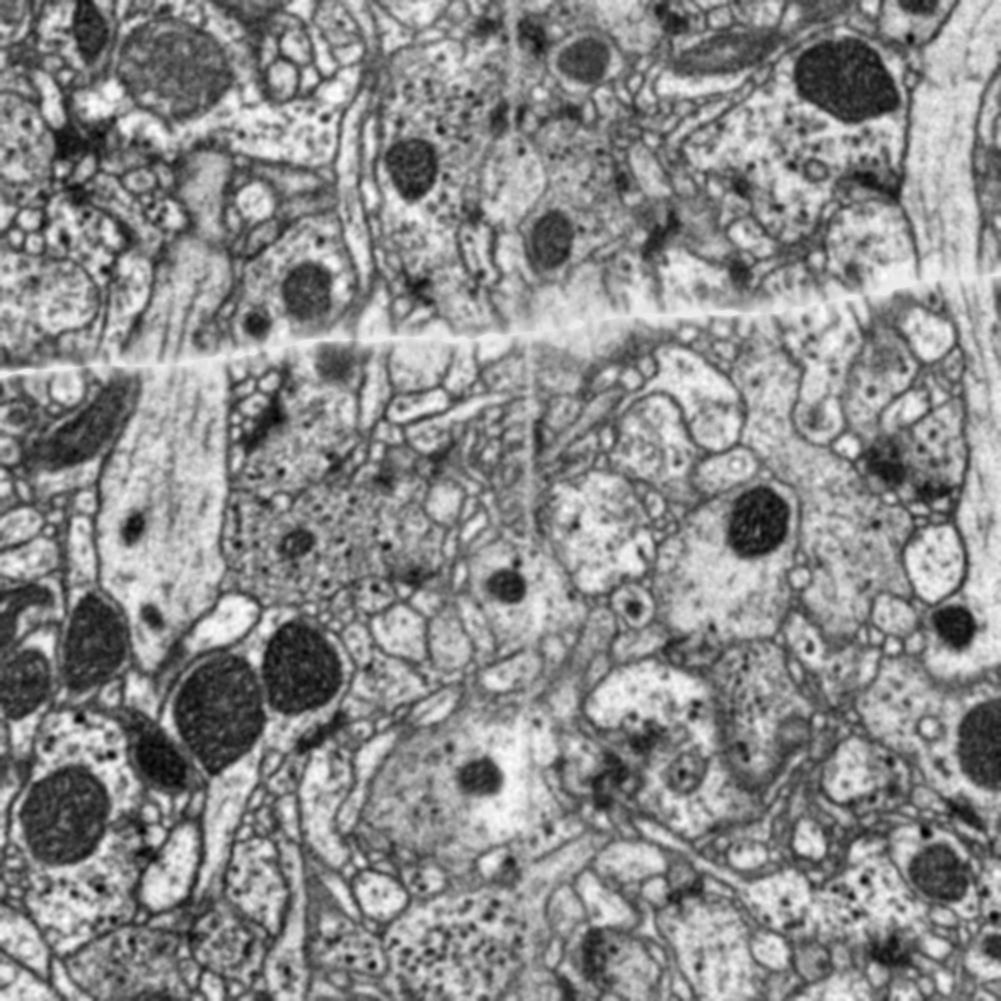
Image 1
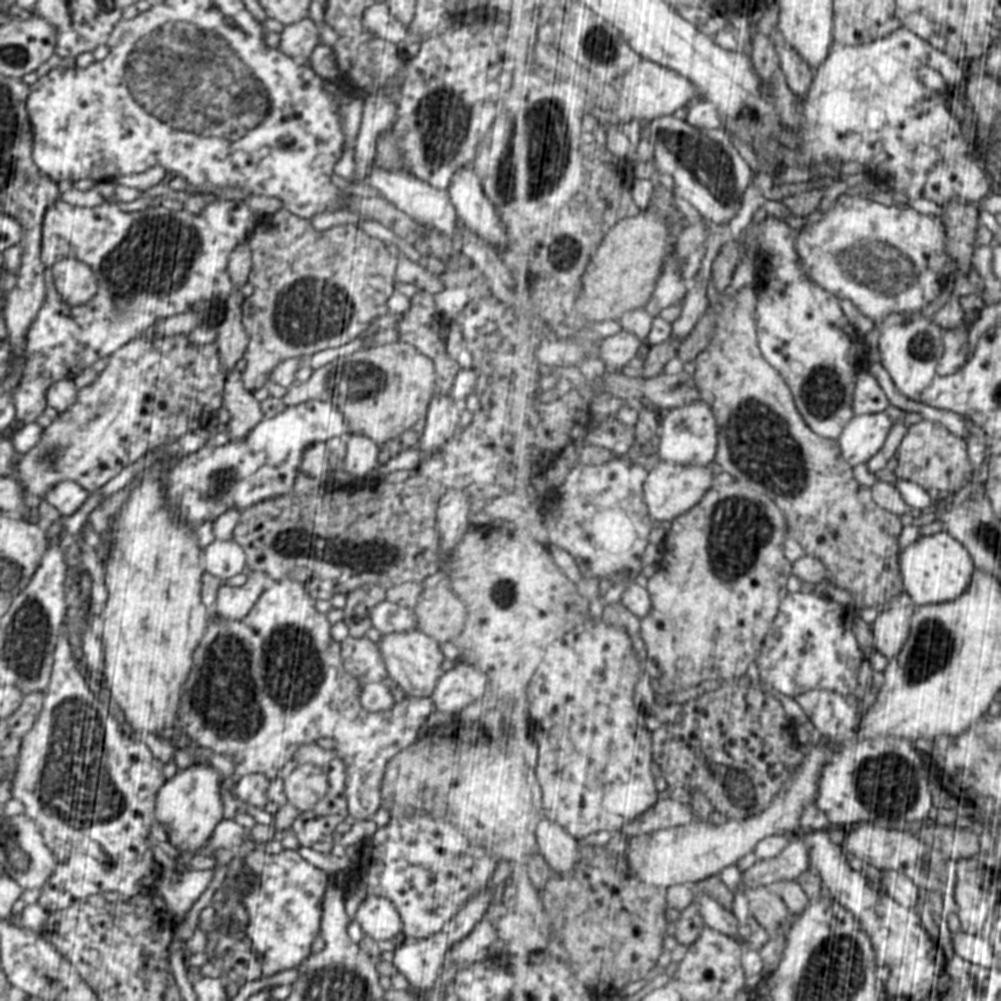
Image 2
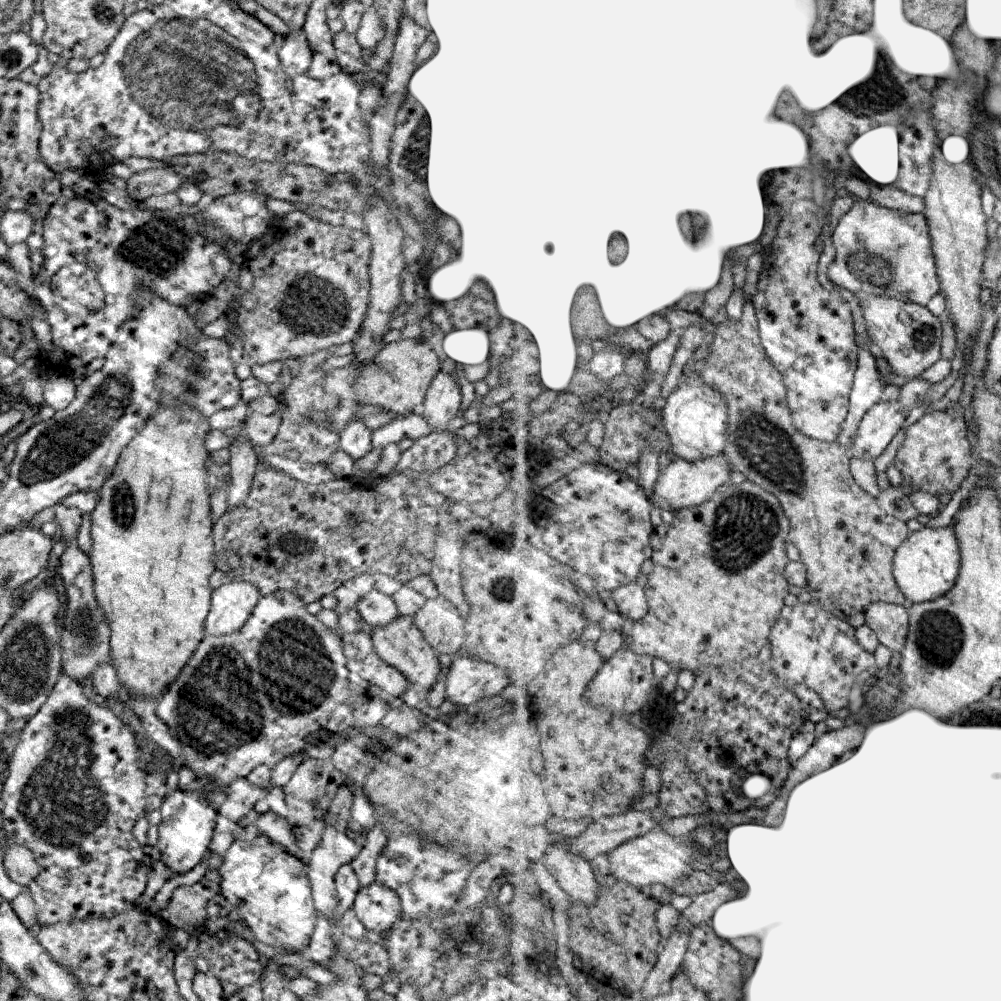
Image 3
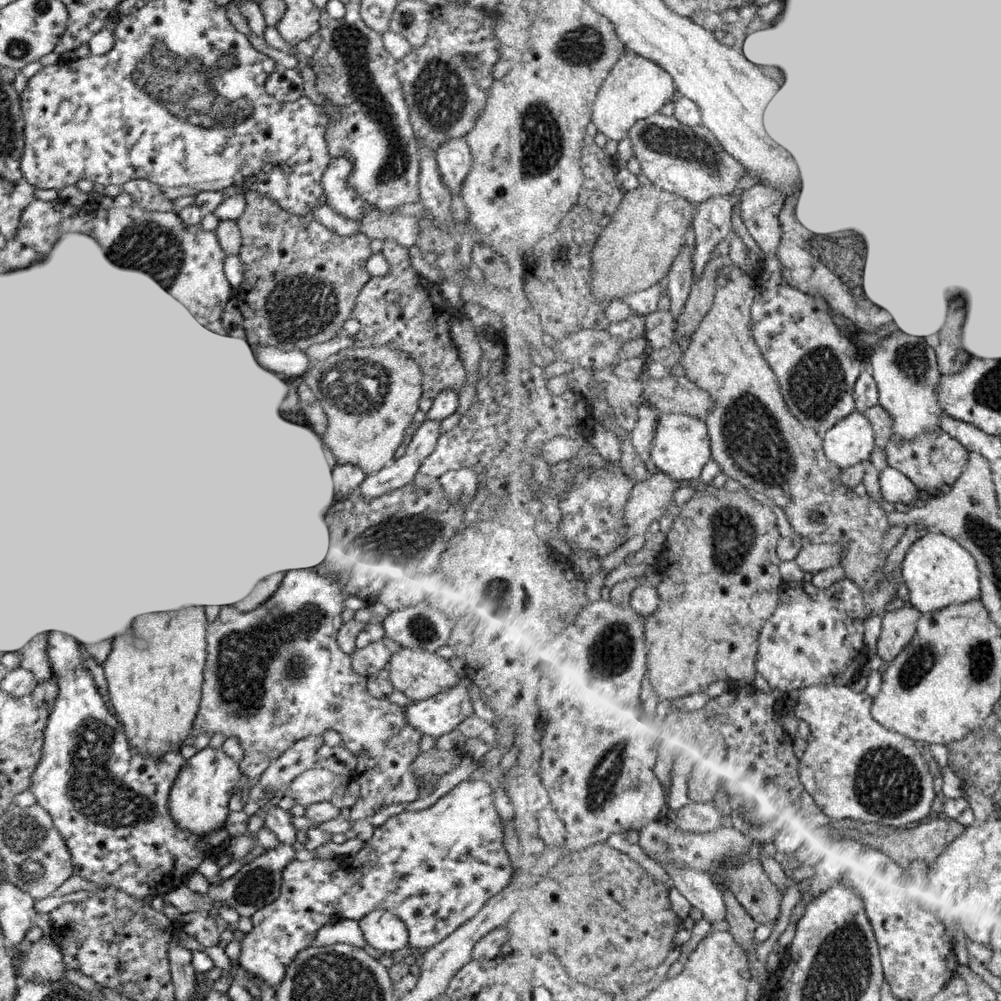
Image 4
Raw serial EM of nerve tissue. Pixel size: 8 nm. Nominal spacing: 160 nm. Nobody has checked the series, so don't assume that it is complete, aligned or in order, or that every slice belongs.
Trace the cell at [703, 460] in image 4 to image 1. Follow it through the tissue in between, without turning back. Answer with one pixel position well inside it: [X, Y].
[715, 410]

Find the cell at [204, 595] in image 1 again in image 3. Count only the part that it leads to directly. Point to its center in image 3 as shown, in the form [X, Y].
[152, 553]

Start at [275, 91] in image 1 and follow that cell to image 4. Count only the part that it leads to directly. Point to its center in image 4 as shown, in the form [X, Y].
[300, 21]

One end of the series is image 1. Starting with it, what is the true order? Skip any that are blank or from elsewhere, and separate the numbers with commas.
1, 3, 2, 4

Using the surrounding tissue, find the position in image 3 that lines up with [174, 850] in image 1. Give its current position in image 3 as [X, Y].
[166, 851]

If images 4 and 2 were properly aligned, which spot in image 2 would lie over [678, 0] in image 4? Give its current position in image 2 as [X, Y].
[684, 3]

